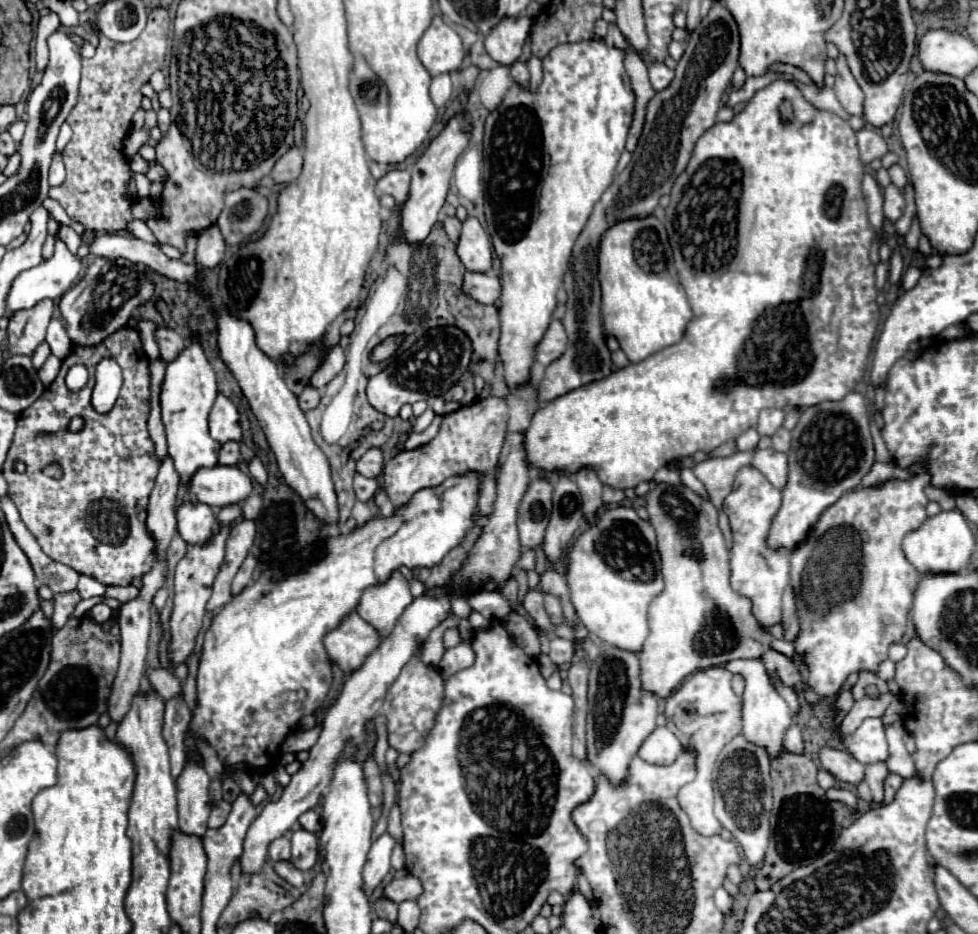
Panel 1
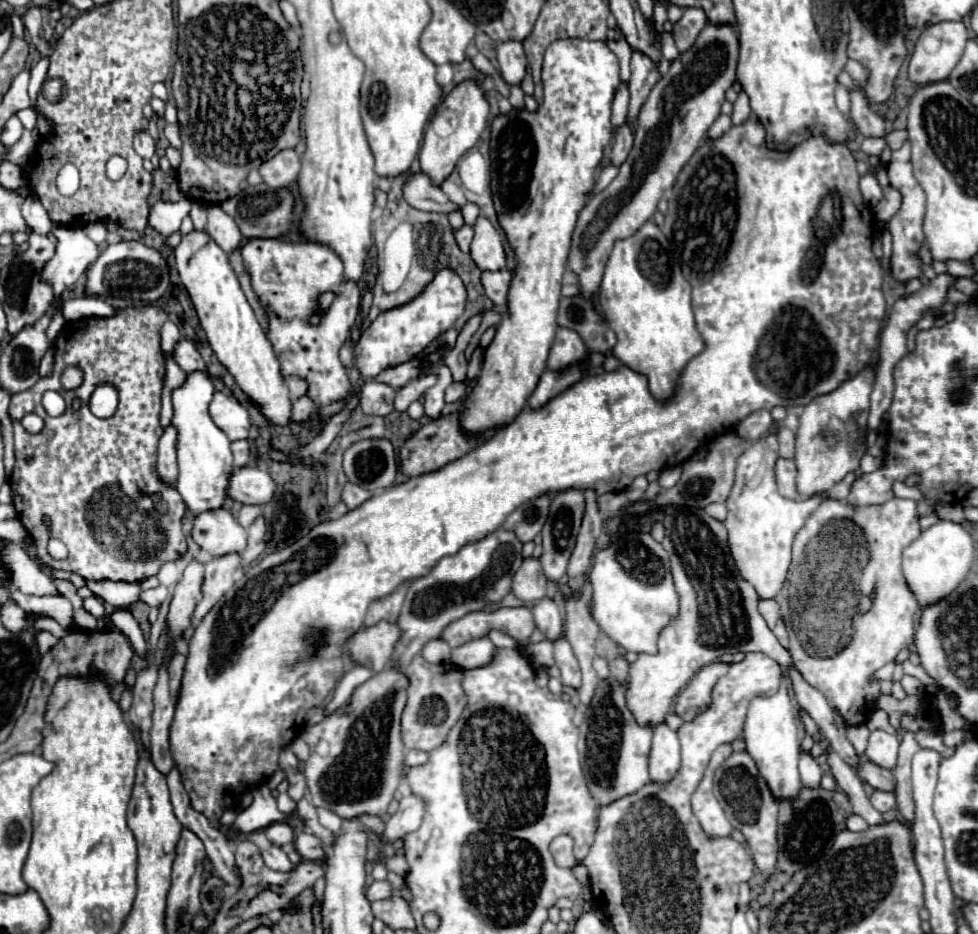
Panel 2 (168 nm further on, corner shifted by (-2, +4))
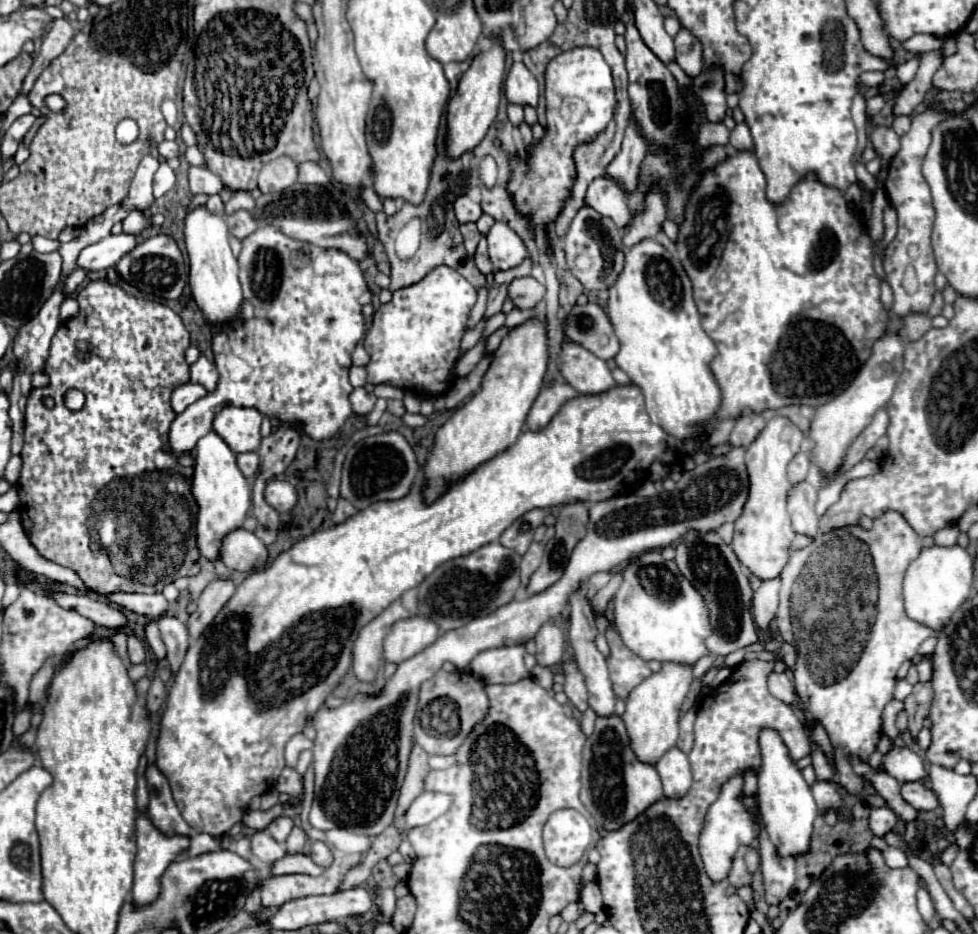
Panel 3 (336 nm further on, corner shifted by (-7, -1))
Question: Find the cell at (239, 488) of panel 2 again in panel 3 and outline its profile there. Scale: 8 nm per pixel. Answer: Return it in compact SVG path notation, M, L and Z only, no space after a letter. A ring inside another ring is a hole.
M268 480L266 482L266 490L264 490L264 498L270 506L274 506L274 510L278 512L288 512L294 508L298 496L296 496L296 490L290 482L286 480Z

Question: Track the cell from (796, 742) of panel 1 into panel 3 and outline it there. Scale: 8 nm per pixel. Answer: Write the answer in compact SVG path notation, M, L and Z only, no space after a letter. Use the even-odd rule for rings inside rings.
M816 780L816 782L810 786L810 790L812 790L812 796L814 796L814 800L816 800L816 804L818 804L818 808L820 808L822 812L826 812L828 808L840 810L842 798L840 798L840 794L836 792L836 788L834 788L832 782Z

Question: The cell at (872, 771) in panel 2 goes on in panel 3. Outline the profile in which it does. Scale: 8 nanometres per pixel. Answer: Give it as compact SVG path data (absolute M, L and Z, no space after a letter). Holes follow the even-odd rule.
M904 782L900 786L900 794L916 810L932 810L938 806L936 794L920 782Z

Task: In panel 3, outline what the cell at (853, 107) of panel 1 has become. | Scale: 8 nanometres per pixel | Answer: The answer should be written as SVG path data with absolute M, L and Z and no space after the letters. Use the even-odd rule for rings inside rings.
M874 126L874 130L870 132L870 140L872 140L876 152L882 158L882 166L888 166L890 160L900 150L900 138L898 138L898 134L894 130L890 130L888 126Z

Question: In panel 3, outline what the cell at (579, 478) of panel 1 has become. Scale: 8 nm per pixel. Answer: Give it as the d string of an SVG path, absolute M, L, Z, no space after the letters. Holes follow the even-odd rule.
M580 586L572 596L570 596L570 630L568 630L568 642L574 650L578 668L582 670L584 678L586 678L586 688L588 688L588 696L590 696L590 708L596 714L612 714L614 712L614 690L612 690L612 682L610 682L610 674L608 674L608 664L606 658L600 654L600 650L596 648L596 636L598 636L598 628L596 628L596 614L592 610L590 598L588 598L588 590L584 586Z

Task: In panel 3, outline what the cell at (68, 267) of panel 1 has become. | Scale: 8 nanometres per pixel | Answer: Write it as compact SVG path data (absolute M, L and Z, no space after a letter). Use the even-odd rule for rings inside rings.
M130 234L106 236L100 242L82 248L82 252L76 258L76 268L82 268L86 272L112 268L114 262L118 262L118 258L122 258L122 254L128 254L134 246L136 238Z

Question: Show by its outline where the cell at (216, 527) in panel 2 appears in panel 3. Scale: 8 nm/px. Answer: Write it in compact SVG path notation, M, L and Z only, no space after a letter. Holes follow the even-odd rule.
M236 528L222 538L220 560L230 570L254 572L254 570L264 568L264 564L268 560L268 552L266 552L266 546L262 546L262 542L258 542L254 532Z

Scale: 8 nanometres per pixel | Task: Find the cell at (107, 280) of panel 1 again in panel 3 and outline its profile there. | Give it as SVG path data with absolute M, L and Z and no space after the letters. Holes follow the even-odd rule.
M162 234L140 242L132 252L122 256L116 264L116 272L122 276L124 282L134 286L138 292L142 292L146 296L162 298L162 300L180 298L180 294L186 286L186 278L188 278L180 248L176 246L176 242L172 238L162 236Z

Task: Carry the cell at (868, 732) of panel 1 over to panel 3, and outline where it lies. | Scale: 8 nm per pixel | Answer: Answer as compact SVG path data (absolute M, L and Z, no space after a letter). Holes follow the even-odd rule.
M894 746L888 754L884 754L882 768L890 776L894 776L900 784L902 782L914 782L914 780L920 780L926 776L924 760L906 746L902 746L902 748Z

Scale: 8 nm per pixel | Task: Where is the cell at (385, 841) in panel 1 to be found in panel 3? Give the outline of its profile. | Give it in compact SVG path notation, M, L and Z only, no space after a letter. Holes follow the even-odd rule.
M424 792L406 810L406 826L416 828L420 824L430 824L434 818L444 814L448 808L450 808L450 796L448 794Z

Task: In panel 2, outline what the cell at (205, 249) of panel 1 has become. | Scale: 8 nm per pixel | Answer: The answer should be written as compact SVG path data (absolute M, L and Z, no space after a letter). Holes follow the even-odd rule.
M213 205L209 207L209 213L207 213L209 221L207 221L207 233L215 239L215 243L223 249L223 251L233 251L235 247L239 247L243 235L241 231L237 229L237 223L233 221L233 217L229 217L219 205Z

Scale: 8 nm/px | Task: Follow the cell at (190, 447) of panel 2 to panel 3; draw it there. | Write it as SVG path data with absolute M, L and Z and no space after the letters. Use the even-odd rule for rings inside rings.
M210 430L204 438L196 444L194 454L194 478L192 478L192 496L198 504L198 518L196 518L196 542L200 548L200 554L216 560L220 540L230 530L236 530L242 526L244 518L250 510L250 486L246 476L240 472L236 464L236 454L230 450L230 446L214 432Z

